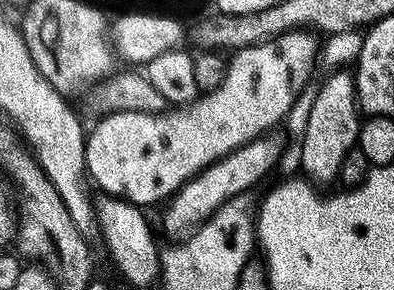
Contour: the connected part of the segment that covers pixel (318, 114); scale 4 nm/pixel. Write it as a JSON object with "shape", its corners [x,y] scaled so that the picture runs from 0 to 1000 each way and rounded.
{"shape":[[[873,238],[850,241],[827,279],[815,283],[782,431],[761,472],[764,586],[787,624],[807,638],[848,631],[860,614],[876,534],[906,503],[914,476],[919,397],[906,355],[904,283],[896,255],[878,248]]]}

